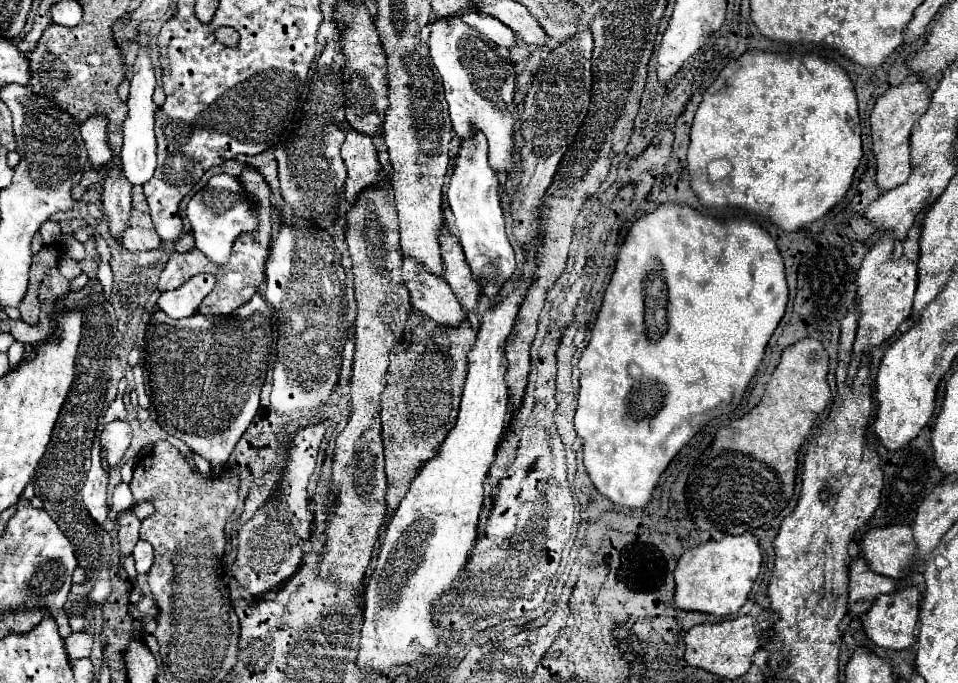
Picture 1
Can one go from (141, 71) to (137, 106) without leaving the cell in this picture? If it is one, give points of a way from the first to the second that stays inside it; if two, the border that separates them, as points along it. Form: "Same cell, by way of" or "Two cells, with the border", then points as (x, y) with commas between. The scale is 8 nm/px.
Same cell, by way of (143, 89)

